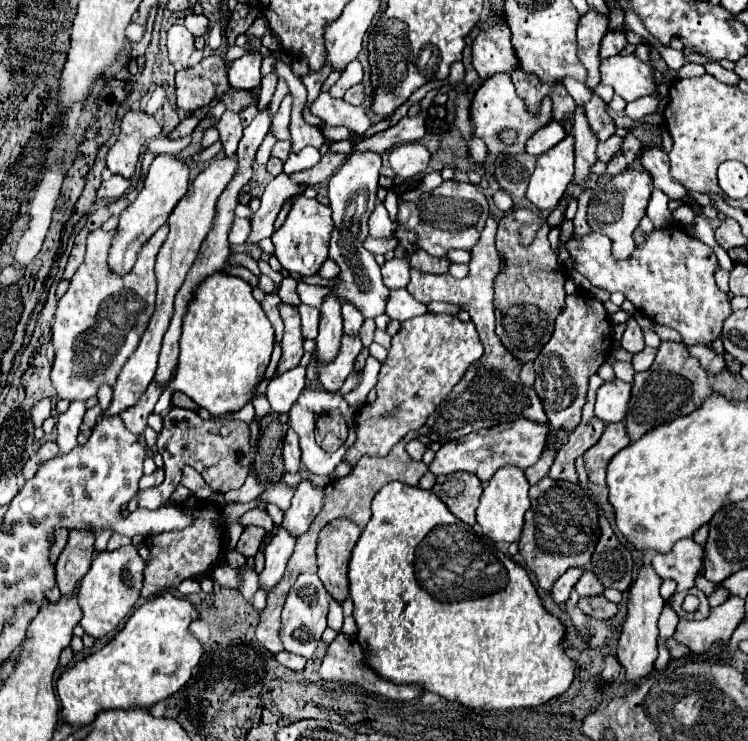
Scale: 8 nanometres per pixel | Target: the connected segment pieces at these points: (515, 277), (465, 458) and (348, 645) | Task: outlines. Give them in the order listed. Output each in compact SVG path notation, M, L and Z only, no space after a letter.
M526 208L510 210L498 222L496 234L496 248L506 258L506 268L496 276L494 282L494 312L496 312L496 334L502 344L520 360L528 362L534 360L544 344L550 340L554 332L554 320L564 308L564 282L566 276L558 264L558 256L552 252L548 242L548 224L544 222L538 230L532 246L520 246L518 228L528 222L538 222L540 216L532 214Z
M514 420L506 424L496 424L494 428L472 432L470 436L442 444L436 452L436 458L428 466L428 470L434 476L464 470L464 472L476 474L482 482L488 482L494 476L494 472L502 466L518 466L524 470L536 464L548 446L548 436L550 436L550 426L538 424L534 420Z
M340 634L328 646L326 658L320 666L320 678L322 680L340 680L340 682L346 682L346 684L362 684L362 686L368 686L368 690L378 692L378 694L382 694L390 700L414 700L414 698L420 698L424 694L422 688L418 688L418 684L414 684L414 686L390 684L388 680L382 680L382 676L378 676L376 672L370 672L370 668L366 668L366 664L362 664L362 646L358 644L356 636L346 636L346 634Z

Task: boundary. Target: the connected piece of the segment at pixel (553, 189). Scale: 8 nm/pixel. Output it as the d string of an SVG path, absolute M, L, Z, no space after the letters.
M566 136L536 160L536 170L530 176L526 198L538 210L552 210L564 196L574 178L574 140Z

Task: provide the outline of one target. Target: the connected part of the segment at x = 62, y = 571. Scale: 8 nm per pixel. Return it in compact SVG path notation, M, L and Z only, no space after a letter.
M74 528L70 540L56 564L56 582L62 594L68 594L86 576L94 554L94 532L90 528Z

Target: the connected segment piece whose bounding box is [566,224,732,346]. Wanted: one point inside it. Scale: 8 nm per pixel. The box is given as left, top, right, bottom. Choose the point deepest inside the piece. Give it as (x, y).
(670, 277)

